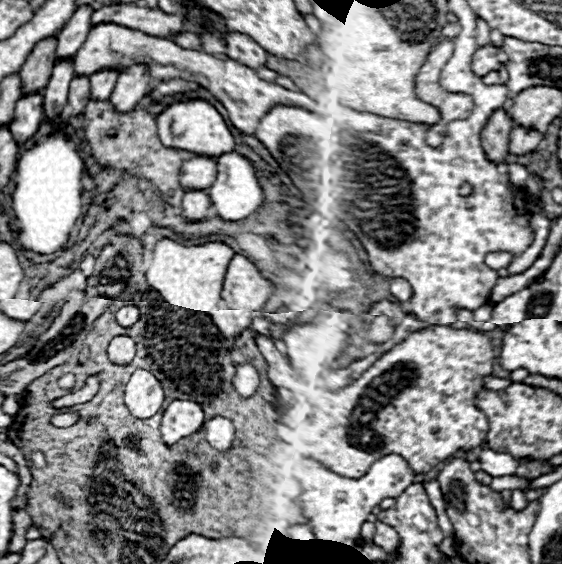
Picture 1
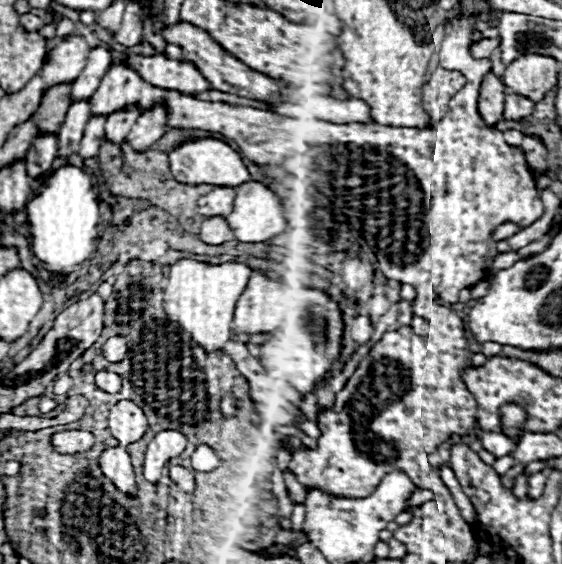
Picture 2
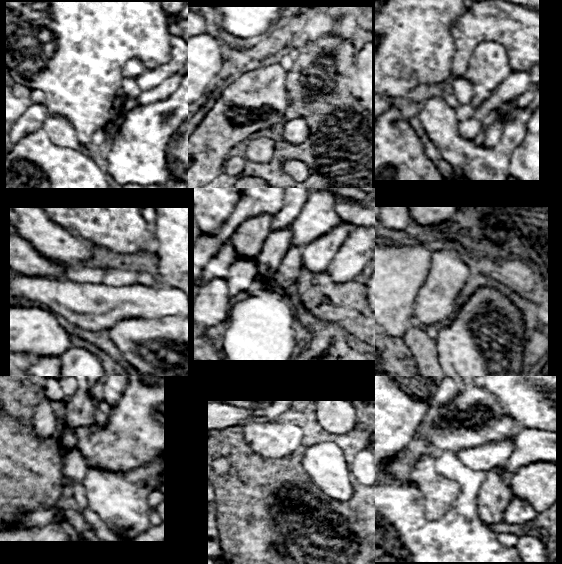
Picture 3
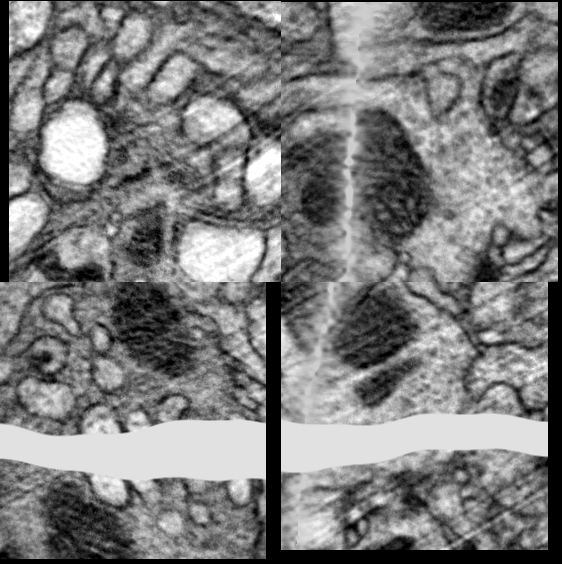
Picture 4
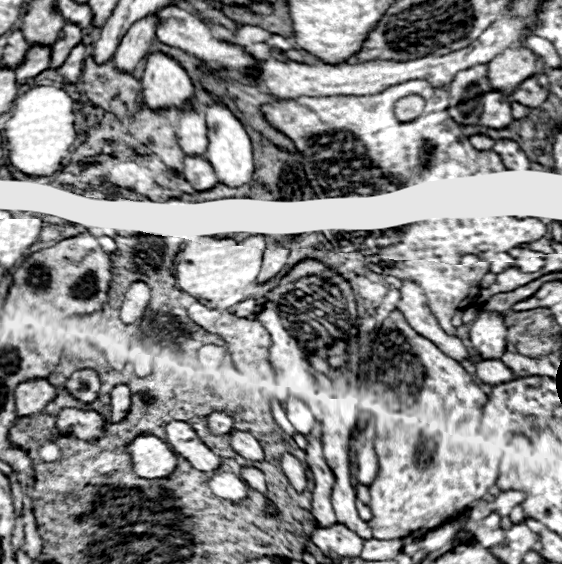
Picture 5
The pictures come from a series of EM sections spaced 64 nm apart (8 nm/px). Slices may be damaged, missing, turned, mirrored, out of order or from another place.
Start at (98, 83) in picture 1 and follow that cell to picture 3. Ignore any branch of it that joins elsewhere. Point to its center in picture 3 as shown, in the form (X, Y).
(318, 256)

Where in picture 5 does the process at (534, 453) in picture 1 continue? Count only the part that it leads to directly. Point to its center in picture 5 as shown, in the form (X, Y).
(548, 413)

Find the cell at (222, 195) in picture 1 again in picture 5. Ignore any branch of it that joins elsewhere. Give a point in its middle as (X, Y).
(232, 156)

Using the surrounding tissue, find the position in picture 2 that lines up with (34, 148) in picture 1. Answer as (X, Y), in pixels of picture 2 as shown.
(46, 194)

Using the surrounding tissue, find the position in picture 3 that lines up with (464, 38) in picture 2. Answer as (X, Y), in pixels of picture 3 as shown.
(464, 446)

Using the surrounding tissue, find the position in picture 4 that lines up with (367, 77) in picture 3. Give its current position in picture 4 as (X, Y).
(190, 261)

